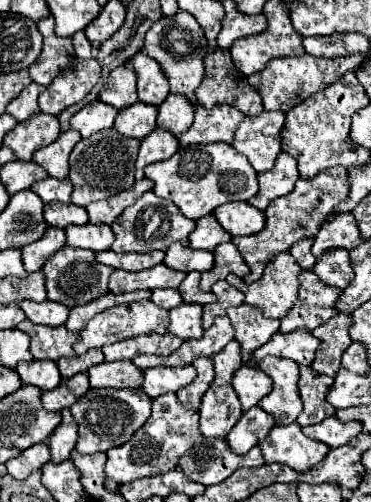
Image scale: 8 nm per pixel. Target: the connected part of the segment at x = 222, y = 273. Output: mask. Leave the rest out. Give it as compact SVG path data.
M222 243L214 251L214 267L206 273L202 273L202 291L210 291L212 285L220 279L224 279L228 273L234 273L238 277L246 277L250 273L248 265L244 263L242 255L238 253L234 243Z

